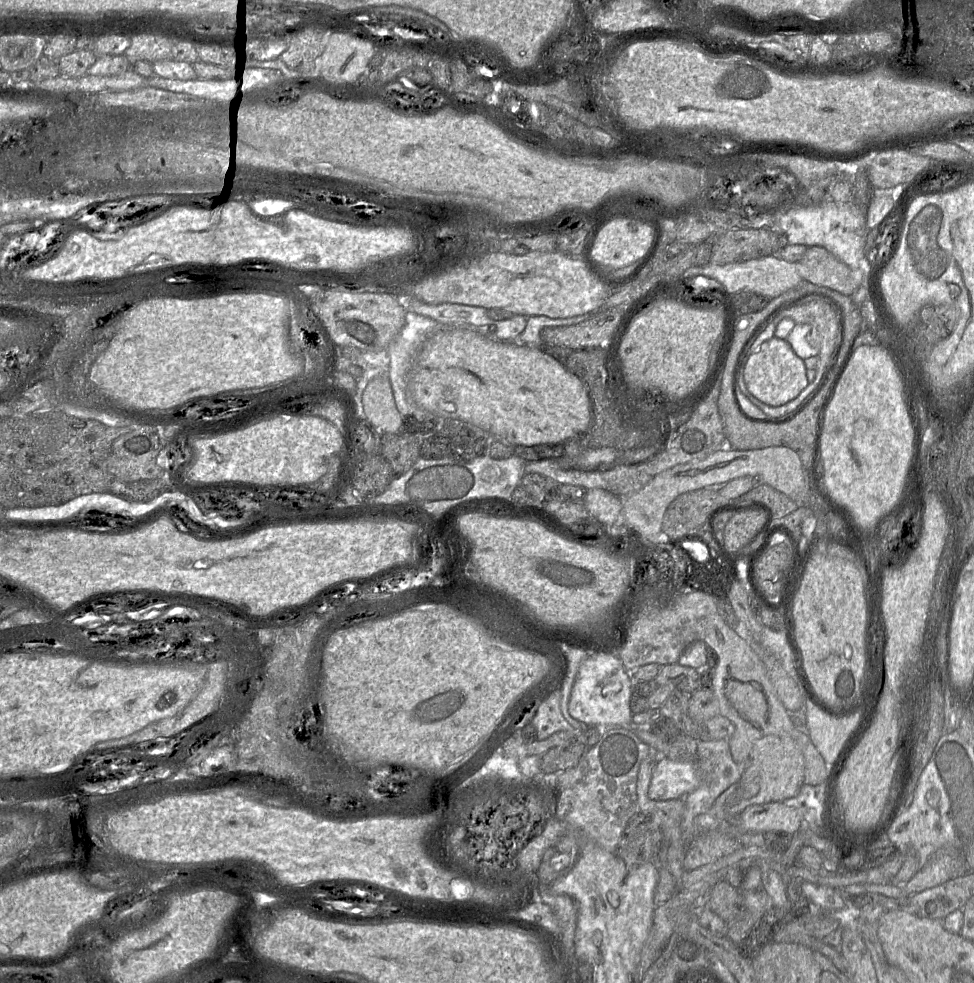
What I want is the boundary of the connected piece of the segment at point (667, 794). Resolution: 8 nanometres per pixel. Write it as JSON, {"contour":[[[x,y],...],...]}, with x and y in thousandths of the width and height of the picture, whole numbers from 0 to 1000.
{"contour":[[[680,771],[669,786],[665,810],[669,814],[703,812],[723,791],[722,779],[718,772],[694,774]]]}

